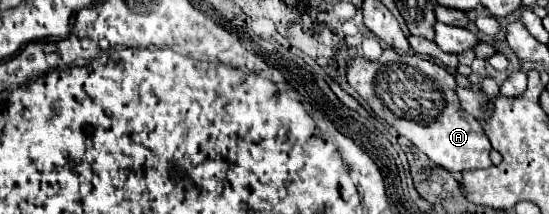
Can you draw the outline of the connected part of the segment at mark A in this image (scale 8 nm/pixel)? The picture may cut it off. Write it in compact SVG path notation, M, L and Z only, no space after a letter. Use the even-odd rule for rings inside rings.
M386 48L378 62L356 58L348 62L348 84L368 102L374 114L406 136L434 164L448 172L490 168L490 140L478 120L462 110L454 76L432 60Z

